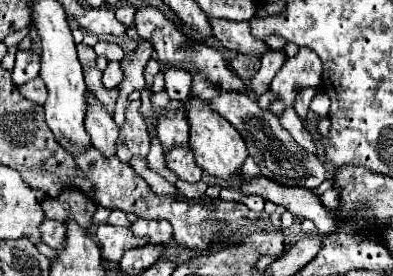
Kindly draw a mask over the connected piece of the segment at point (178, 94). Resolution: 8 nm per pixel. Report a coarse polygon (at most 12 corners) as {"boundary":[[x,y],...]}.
{"boundary":[[165,70],[165,90],[173,100],[191,92],[191,74]]}

